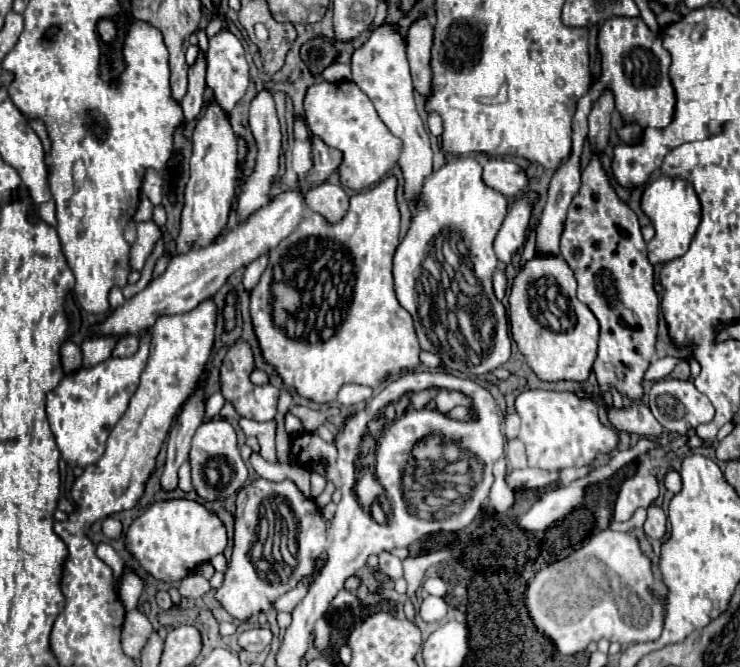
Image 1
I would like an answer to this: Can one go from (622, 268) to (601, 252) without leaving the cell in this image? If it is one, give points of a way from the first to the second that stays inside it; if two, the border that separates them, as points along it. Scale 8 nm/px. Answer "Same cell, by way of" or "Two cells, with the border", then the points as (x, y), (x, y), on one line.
Same cell, by way of (607, 259)

